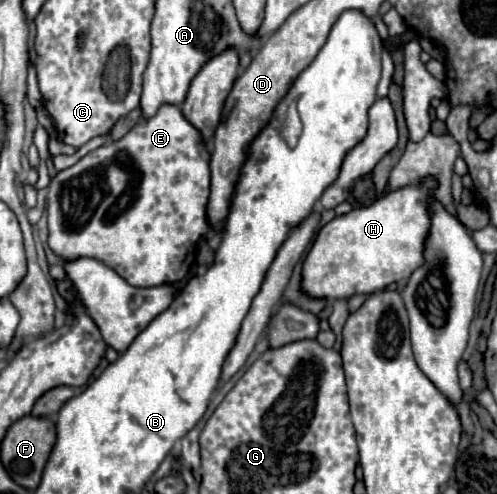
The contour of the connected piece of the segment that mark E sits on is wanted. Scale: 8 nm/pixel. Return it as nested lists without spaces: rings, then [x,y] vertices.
[[[162,105],[160,111],[150,117],[148,121],[142,119],[128,135],[124,135],[120,141],[110,141],[96,151],[84,155],[76,165],[56,173],[48,185],[48,247],[52,253],[62,261],[70,263],[80,257],[94,257],[104,261],[108,267],[112,267],[122,279],[126,279],[134,287],[156,287],[164,283],[176,283],[182,281],[190,265],[196,259],[196,243],[200,237],[212,237],[214,231],[210,229],[206,221],[206,203],[208,203],[208,193],[210,193],[210,153],[200,137],[200,133],[184,119],[180,107],[176,105]]]

